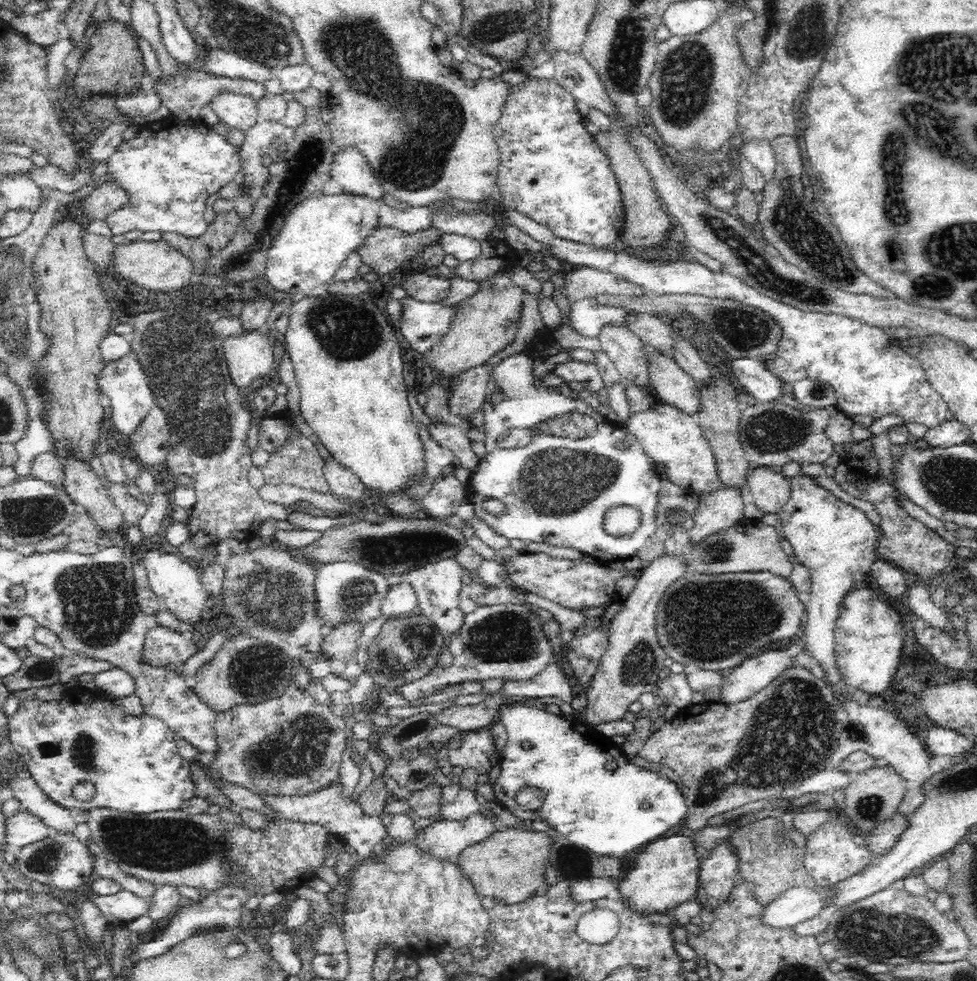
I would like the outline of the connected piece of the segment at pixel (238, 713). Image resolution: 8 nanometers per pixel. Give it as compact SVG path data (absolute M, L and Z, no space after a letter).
M288 682L286 684L286 690L284 694L272 698L272 700L264 701L258 704L237 704L230 710L225 710L216 714L216 741L220 743L220 752L210 757L210 763L212 763L212 771L214 771L214 777L222 777L228 781L238 783L248 787L253 793L262 794L266 791L270 793L307 793L308 791L323 787L330 781L337 777L337 774L341 772L341 758L342 753L347 749L346 740L348 740L348 728L346 728L346 722L342 716L337 717L332 711L331 707L326 704L320 704L318 700L314 700L310 696L310 692L298 688L294 682Z

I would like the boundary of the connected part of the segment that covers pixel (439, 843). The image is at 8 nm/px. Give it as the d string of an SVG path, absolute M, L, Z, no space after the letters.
M482 811L463 819L434 821L419 844L430 853L457 864L462 850L491 838L501 829L501 823Z

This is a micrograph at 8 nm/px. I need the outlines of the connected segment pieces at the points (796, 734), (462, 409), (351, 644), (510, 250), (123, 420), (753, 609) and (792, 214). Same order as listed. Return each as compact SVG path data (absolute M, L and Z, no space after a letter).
M795 663L742 703L725 705L709 699L701 707L681 711L652 733L637 754L654 767L680 776L680 790L688 807L688 829L702 832L713 816L747 802L778 795L786 788L794 789L805 778L825 768L843 727L842 721L836 718L838 709L838 699L826 682L813 676L810 669Z
M485 363L467 370L460 374L455 382L450 382L448 406L451 414L454 414L458 421L472 416L482 408L491 372L492 368Z
M358 620L340 622L326 632L322 651L334 660L346 662L360 647L360 636L365 625Z
M489 238L481 243L480 254L472 262L460 264L456 272L468 280L482 282L496 272L512 271L517 266L518 260L520 254L506 240Z
M132 354L124 355L116 360L115 364L109 364L103 371L99 374L99 390L106 394L111 400L111 420L114 426L123 434L130 435L134 432L134 429L139 426L142 419L150 412L151 408L157 405L155 401L152 389L149 387L149 382L147 381L147 376L143 371L142 366L138 359Z
M686 571L684 576L678 578L662 596L661 602L657 609L657 629L658 639L660 645L664 645L668 651L668 658L673 661L682 663L684 666L690 665L692 668L698 670L724 670L724 668L733 669L740 666L745 658L754 656L759 653L762 646L770 646L776 640L788 641L794 639L798 632L804 628L804 617L807 612L807 606L800 598L800 592L794 589L792 582L789 579L782 578L779 575L768 573L767 571L753 571L752 573L731 573L731 574L693 574Z
M776 136L771 144L777 163L774 174L763 188L764 200L760 205L758 217L762 225L762 240L777 248L786 262L814 275L818 281L828 286L876 297L894 297L894 292L858 269L838 230L838 225L833 219L828 219L830 216L817 202L804 198L802 173L805 172L807 163L799 136Z

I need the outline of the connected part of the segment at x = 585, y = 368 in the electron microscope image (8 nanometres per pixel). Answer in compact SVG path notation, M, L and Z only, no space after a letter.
M568 360L557 364L552 371L561 376L564 382L590 392L603 394L604 381L595 363Z

